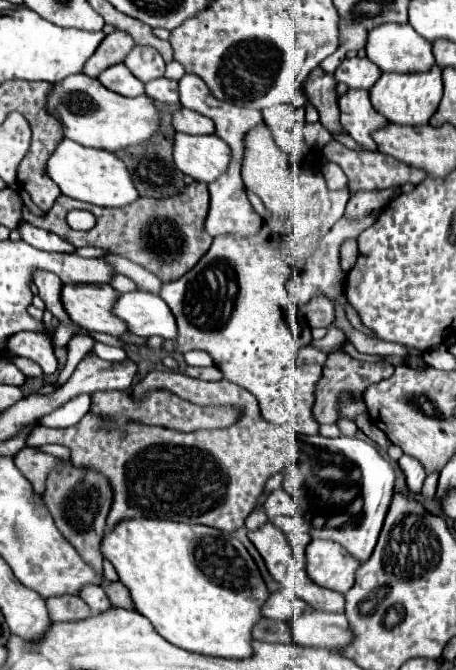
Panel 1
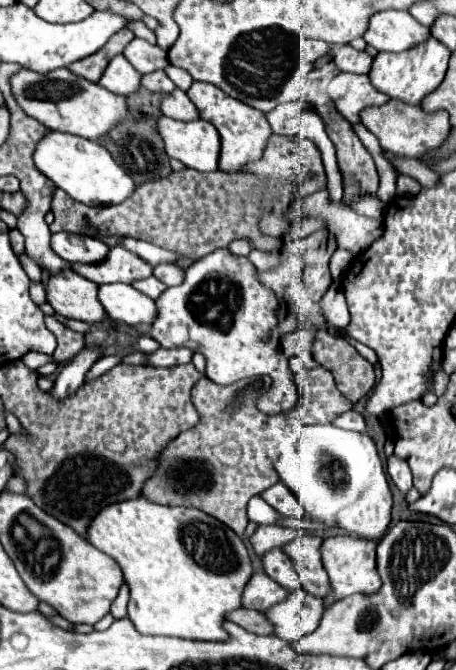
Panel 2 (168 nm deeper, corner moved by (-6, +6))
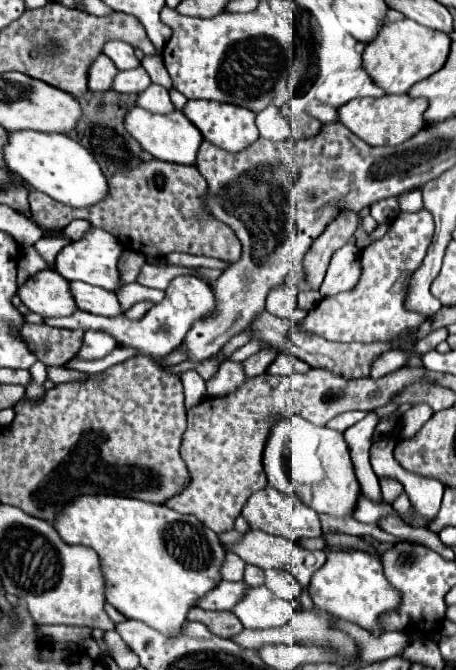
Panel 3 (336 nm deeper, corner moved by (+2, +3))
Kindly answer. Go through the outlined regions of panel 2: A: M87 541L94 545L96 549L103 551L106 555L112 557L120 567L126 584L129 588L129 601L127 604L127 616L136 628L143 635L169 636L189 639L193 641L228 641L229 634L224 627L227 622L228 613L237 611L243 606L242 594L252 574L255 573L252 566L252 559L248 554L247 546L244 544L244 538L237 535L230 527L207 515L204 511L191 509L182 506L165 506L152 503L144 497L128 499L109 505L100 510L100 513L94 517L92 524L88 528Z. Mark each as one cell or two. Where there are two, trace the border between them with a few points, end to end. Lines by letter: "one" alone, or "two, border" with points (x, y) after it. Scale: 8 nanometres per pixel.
A: one

